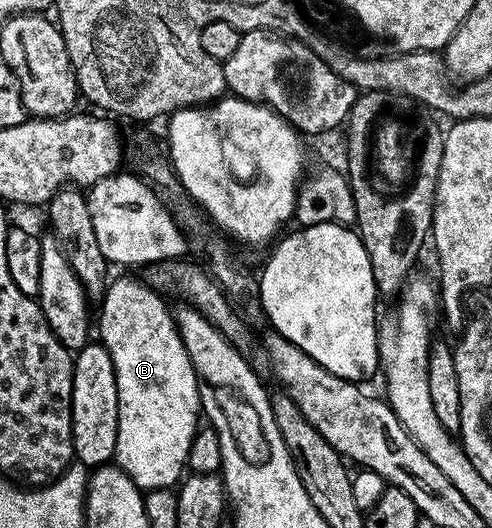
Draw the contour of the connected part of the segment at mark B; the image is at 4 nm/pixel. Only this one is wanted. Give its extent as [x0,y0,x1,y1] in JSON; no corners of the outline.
[98,278,202,493]

